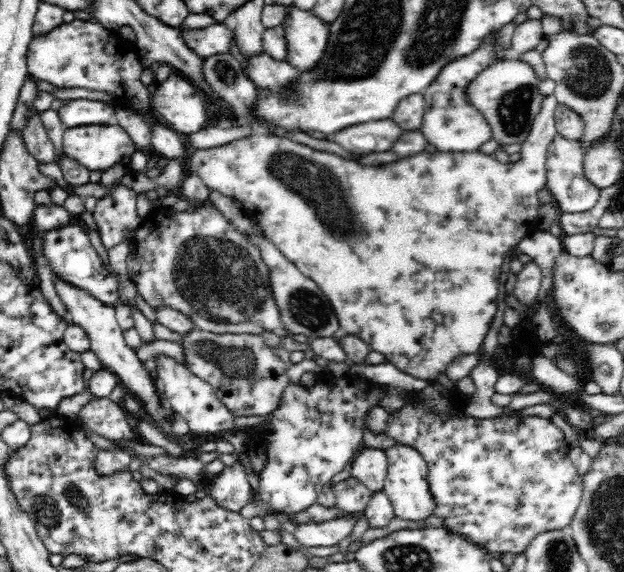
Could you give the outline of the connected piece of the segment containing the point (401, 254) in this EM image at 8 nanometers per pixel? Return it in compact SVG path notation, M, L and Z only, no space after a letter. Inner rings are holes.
M554 95L546 96L543 102L544 108L541 110L541 114L535 118L535 122L532 124L530 133L527 135L526 140L522 142L520 159L517 162L509 162L507 164L499 163L499 161L492 155L481 154L475 150L473 152L437 152L434 154L423 152L421 154L403 157L400 161L396 161L394 163L369 165L360 163L359 161L353 159L344 158L343 156L337 155L333 152L317 150L315 148L311 148L310 146L305 146L303 143L293 142L288 138L271 136L262 133L262 131L254 130L253 136L233 137L233 142L231 142L231 144L224 144L223 146L217 146L211 149L197 149L195 152L190 152L190 158L188 159L185 170L197 171L197 175L203 179L203 182L208 186L208 188L213 188L213 190L217 190L217 192L221 192L221 194L232 196L235 200L241 202L244 212L257 224L259 229L264 234L264 237L268 241L271 241L305 276L308 276L311 280L313 280L313 282L316 282L316 285L323 291L323 294L325 294L325 296L329 299L331 306L335 309L337 318L339 319L341 332L359 337L363 340L363 342L365 342L365 344L370 346L370 350L374 354L380 354L381 359L394 364L397 368L399 368L399 370L401 370L401 372L406 372L407 374L410 374L418 379L437 383L439 376L446 374L447 368L449 368L455 360L459 360L461 356L475 356L477 348L481 346L481 343L483 344L483 339L489 329L489 322L491 322L495 316L495 312L497 312L497 296L499 296L501 286L503 286L501 272L503 272L503 264L505 264L507 254L509 254L509 252L513 252L515 247L519 244L519 242L521 242L521 240L523 240L523 238L525 238L525 236L539 230L539 210L543 208L544 205L539 201L539 199L537 199L537 192L546 186L545 162L547 160L547 152L549 152L551 142L555 140L555 136L558 134L554 123L554 110L557 108L557 104L558 101ZM433 312L441 312L441 314L443 314L444 318L442 324L436 324L431 319L430 316Z

